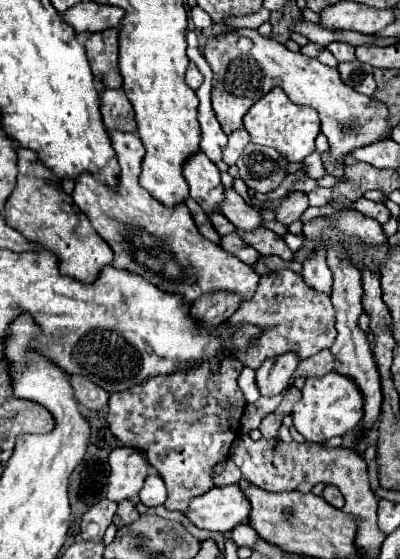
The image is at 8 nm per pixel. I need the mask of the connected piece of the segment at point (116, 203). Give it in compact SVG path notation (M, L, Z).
M120 130L108 134L118 156L118 184L108 186L106 182L96 180L94 174L84 172L76 178L72 198L76 206L88 216L94 230L112 248L112 266L138 274L164 292L182 294L184 304L194 304L196 298L214 294L216 290L240 294L242 300L252 298L260 280L254 268L228 254L222 246L208 242L208 238L196 230L196 224L192 222L186 206L180 204L176 208L168 208L140 186L140 164L144 158L144 144L140 138Z

